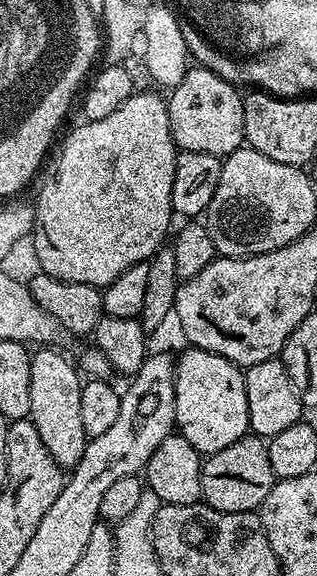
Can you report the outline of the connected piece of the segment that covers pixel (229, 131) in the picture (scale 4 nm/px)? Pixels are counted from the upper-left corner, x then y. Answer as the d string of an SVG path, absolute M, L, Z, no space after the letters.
M201 67L187 68L182 82L169 90L168 100L166 101L166 115L170 122L170 135L174 140L175 146L179 150L188 153L207 153L213 157L222 159L226 154L239 148L243 144L242 136L242 103L243 98L238 97L239 90L230 82L220 79L212 71Z

